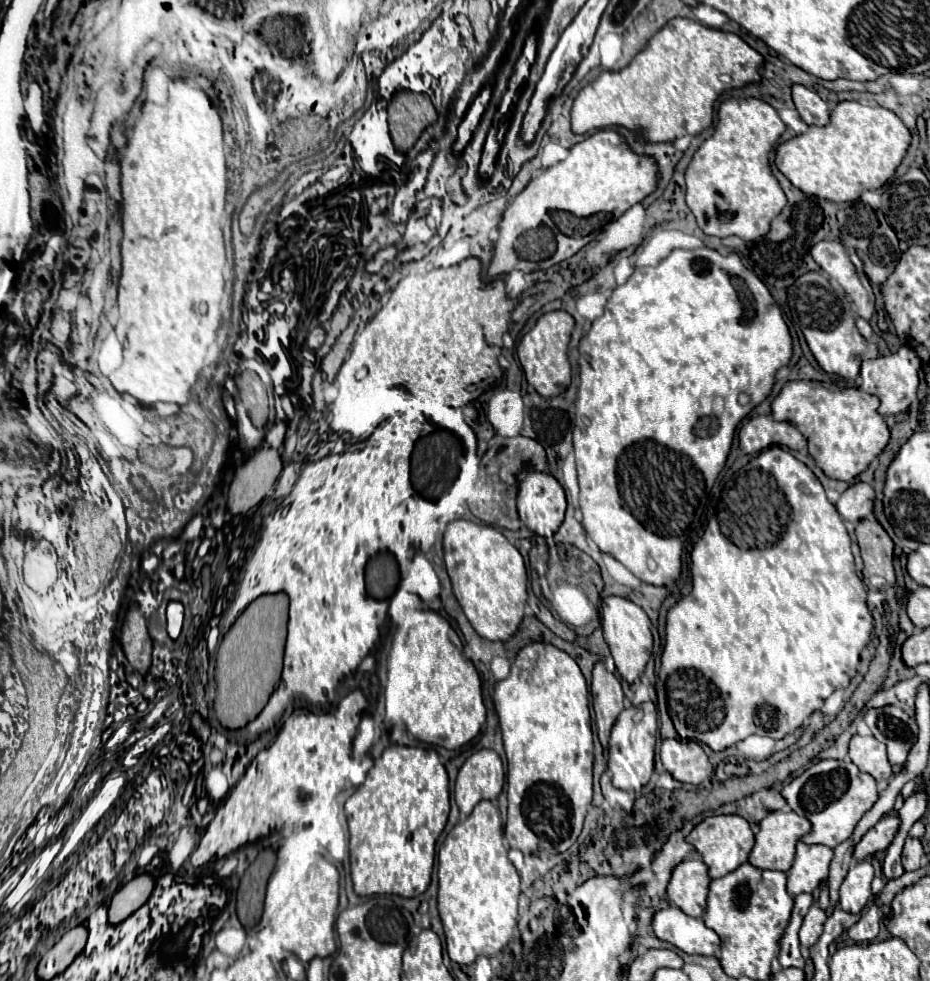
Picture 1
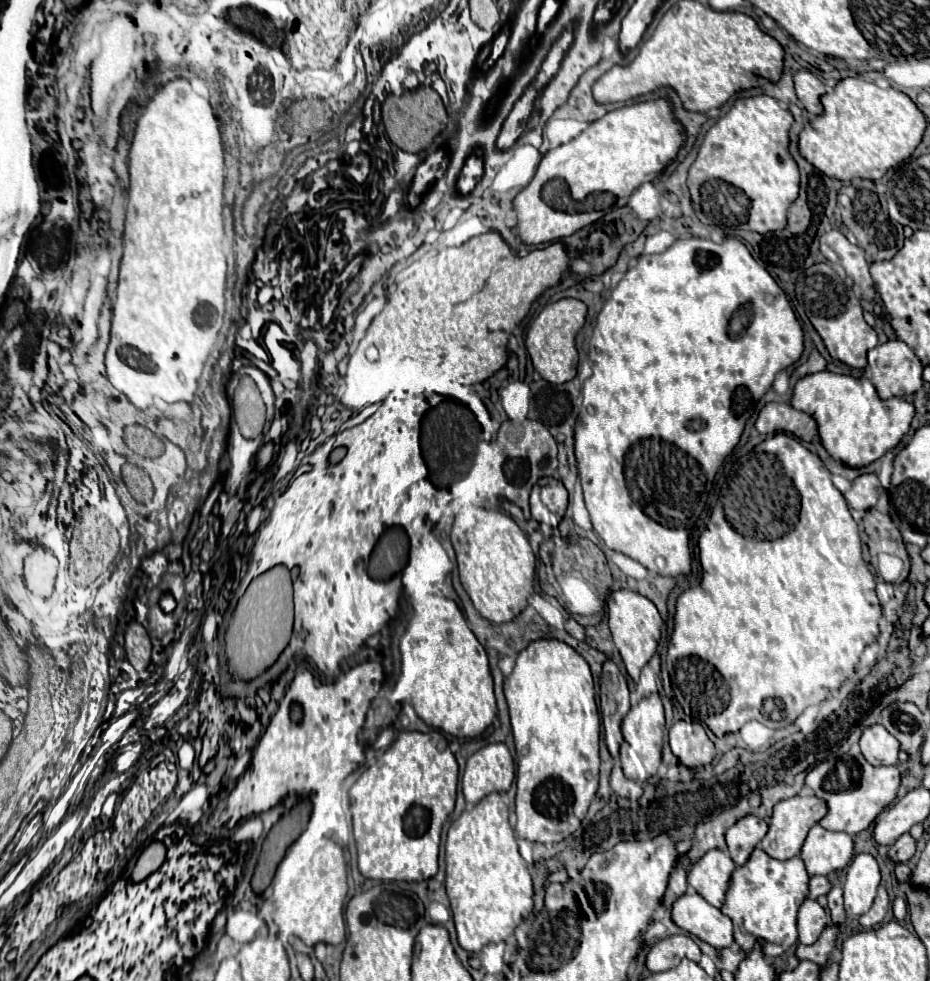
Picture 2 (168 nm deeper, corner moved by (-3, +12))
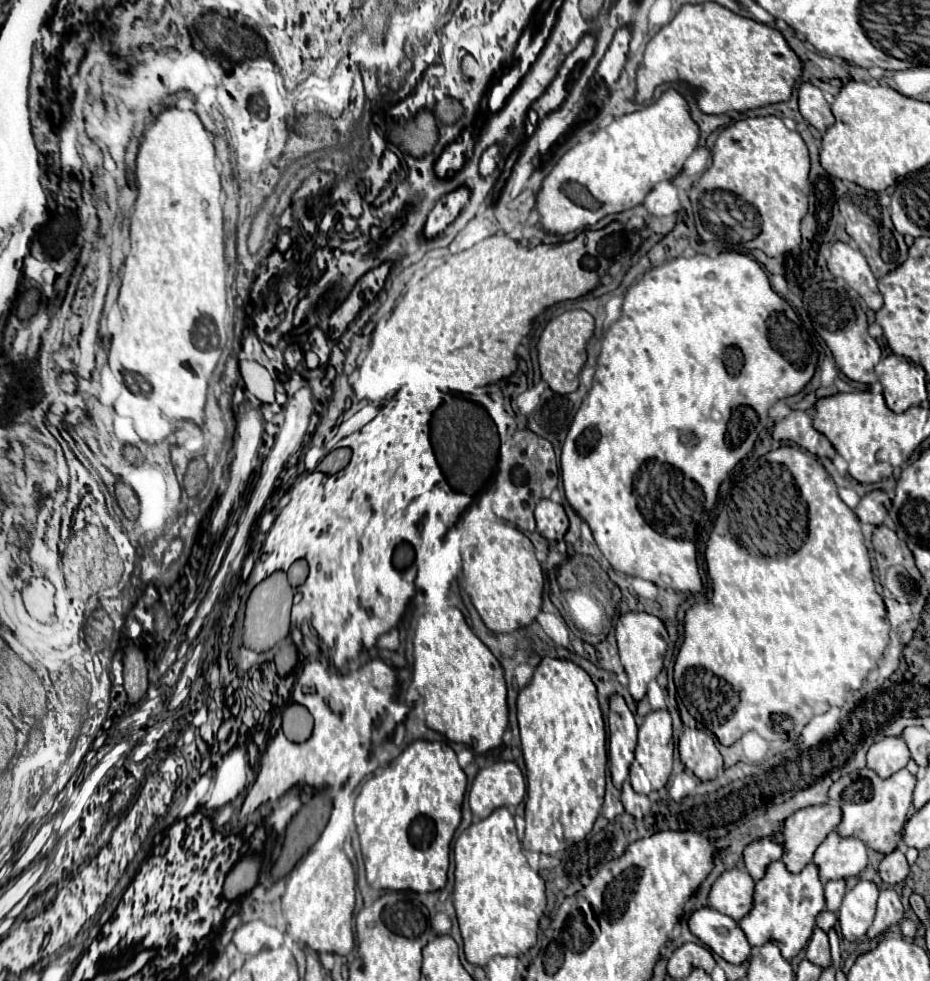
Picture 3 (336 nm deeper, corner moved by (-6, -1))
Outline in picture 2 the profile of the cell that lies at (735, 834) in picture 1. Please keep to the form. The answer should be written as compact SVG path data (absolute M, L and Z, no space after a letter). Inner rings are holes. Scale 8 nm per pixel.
M744 816L726 830L726 844L730 858L736 866L742 866L752 854L754 846L766 836L768 824L756 816Z

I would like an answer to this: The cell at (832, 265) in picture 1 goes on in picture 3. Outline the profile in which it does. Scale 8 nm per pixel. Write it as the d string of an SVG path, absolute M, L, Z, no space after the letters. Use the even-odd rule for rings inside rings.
M835 243L831 247L831 257L827 261L827 267L833 277L841 277L847 281L849 287L853 287L873 311L879 311L883 305L883 297L877 289L877 279L871 273L867 259L861 251L851 249L847 243Z

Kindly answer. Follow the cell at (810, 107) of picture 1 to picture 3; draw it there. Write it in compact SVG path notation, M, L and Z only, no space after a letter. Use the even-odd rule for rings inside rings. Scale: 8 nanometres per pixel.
M801 83L799 87L799 111L803 119L821 133L835 123L831 107L825 101L821 89L817 89L811 83Z

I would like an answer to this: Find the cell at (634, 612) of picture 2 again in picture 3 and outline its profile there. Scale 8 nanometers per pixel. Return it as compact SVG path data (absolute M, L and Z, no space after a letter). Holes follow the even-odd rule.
M625 613L619 617L617 625L615 625L615 637L619 643L619 657L621 663L625 667L625 673L629 677L629 693L635 701L641 701L645 691L647 691L647 683L651 679L655 679L661 669L663 669L663 657L667 651L667 629L661 623L659 617L649 615L649 613Z

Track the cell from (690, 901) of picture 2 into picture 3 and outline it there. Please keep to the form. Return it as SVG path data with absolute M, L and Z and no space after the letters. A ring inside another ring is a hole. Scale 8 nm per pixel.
M703 907L691 915L689 929L725 961L741 965L749 959L751 945L747 943L739 923L729 915L723 915L711 907Z

